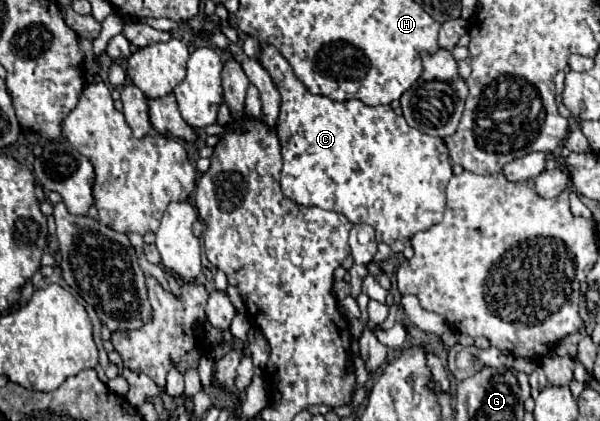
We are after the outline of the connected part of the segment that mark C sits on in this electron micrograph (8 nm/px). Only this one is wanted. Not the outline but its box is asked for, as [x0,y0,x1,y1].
[261,45,453,243]

